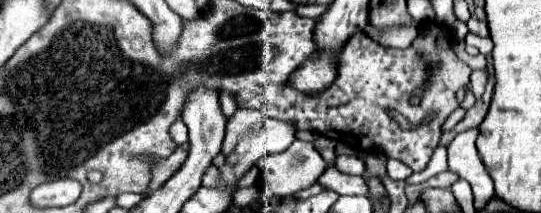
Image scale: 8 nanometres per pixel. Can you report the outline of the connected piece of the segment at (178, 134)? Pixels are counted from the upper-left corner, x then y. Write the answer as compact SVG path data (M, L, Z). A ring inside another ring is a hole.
M178 119L172 127L170 127L170 135L172 135L172 139L178 143L178 145L182 145L182 143L186 143L186 125L184 125L184 121L182 119Z

